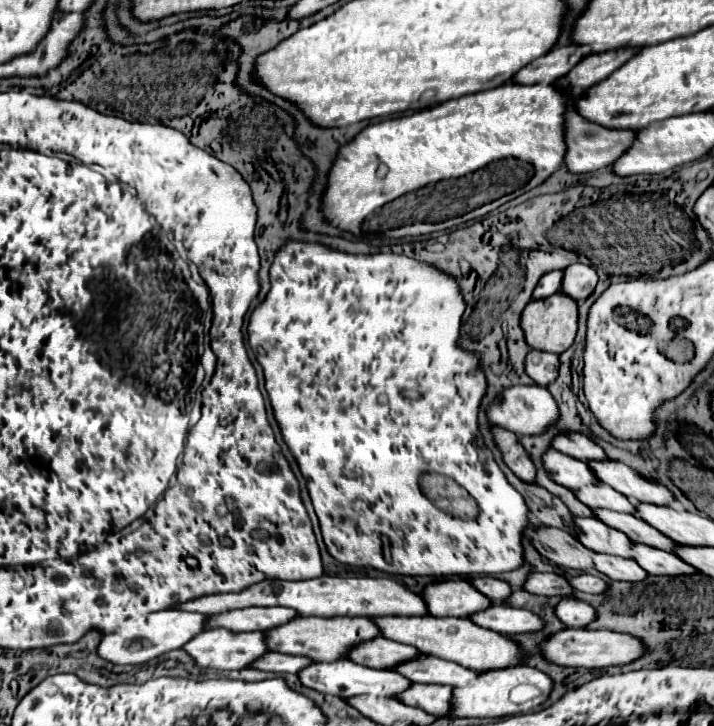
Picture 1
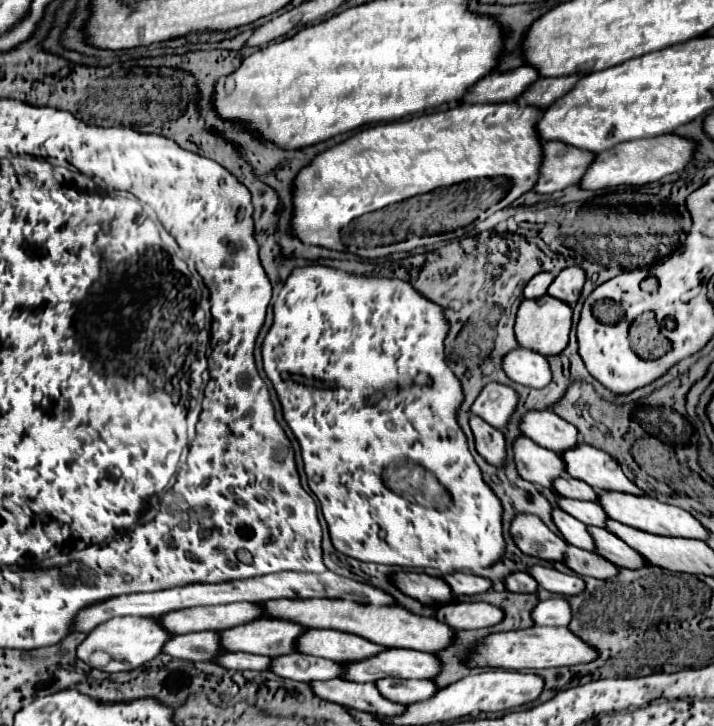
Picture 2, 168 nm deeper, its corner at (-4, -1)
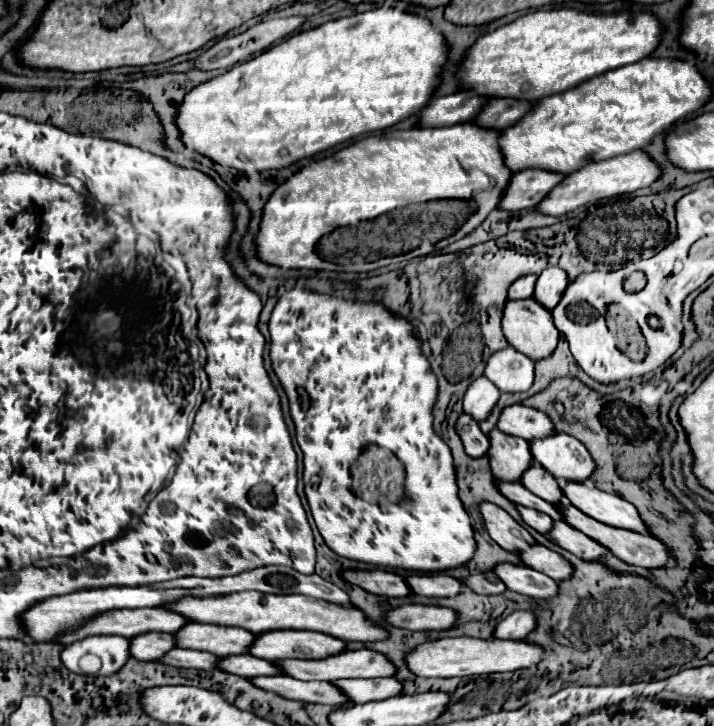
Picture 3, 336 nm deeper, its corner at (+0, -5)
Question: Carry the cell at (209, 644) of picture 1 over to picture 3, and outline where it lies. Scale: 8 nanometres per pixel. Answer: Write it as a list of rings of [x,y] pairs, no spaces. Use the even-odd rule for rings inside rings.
[[[148,632],[146,636],[132,638],[130,654],[138,660],[160,660],[172,648],[176,648],[176,638],[172,634],[162,632]]]

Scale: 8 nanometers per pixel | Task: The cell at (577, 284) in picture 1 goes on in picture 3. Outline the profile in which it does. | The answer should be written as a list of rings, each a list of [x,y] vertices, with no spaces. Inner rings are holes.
[[[546,268],[540,276],[538,276],[538,284],[534,290],[534,298],[546,306],[548,310],[552,310],[558,300],[564,296],[566,288],[568,288],[568,274],[562,268]]]

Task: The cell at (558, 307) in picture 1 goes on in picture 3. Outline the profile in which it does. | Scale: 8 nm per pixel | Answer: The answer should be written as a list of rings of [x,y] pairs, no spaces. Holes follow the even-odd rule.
[[[534,298],[508,300],[506,302],[506,308],[504,308],[502,330],[504,330],[504,336],[506,336],[508,344],[512,348],[516,348],[518,352],[526,354],[532,360],[548,358],[554,352],[554,348],[558,346],[558,338],[560,338],[560,332],[554,326],[554,320],[552,320],[550,310],[544,308],[542,304],[538,304]]]

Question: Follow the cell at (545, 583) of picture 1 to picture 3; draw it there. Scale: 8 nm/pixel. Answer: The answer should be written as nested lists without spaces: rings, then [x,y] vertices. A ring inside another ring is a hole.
[[[482,572],[482,574],[472,574],[464,578],[464,584],[478,592],[478,594],[502,594],[506,592],[506,584],[494,574],[494,572]]]

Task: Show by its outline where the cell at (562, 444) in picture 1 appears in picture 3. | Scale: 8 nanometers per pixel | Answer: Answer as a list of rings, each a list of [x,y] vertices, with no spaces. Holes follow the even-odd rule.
[[[514,404],[502,410],[496,428],[500,428],[504,434],[524,438],[526,442],[532,442],[536,438],[548,438],[556,434],[556,428],[550,416],[546,416],[540,410],[522,406],[522,404]]]

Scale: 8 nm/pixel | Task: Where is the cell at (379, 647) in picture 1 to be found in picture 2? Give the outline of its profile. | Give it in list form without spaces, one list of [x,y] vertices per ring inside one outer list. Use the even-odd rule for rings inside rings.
[[[310,630],[302,640],[298,640],[298,652],[308,656],[318,656],[334,662],[354,662],[374,656],[386,648],[370,644],[356,634],[346,634],[338,630]]]

